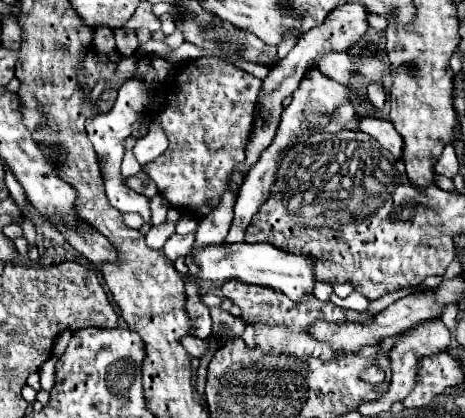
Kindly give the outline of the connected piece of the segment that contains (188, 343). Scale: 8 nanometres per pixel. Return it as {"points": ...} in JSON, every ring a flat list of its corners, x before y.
{"points":[[185,336,181,344,185,346,185,350,191,356,197,356,197,358,201,358,207,352,207,348,209,348,209,342,207,340,201,340,201,338,195,338,195,336]]}

